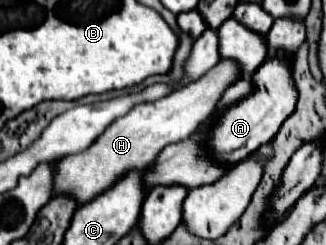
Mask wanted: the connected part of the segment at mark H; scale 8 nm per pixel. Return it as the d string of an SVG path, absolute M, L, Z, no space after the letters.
M221 59L219 65L209 69L201 79L179 87L173 91L173 95L165 95L165 99L157 99L153 103L139 103L133 107L133 111L129 111L129 115L113 121L93 141L93 145L87 147L87 151L67 155L53 165L53 197L67 191L75 195L77 205L85 205L105 189L111 189L123 175L149 167L163 147L187 139L201 123L213 117L225 89L237 83L241 77L243 75L237 61Z

